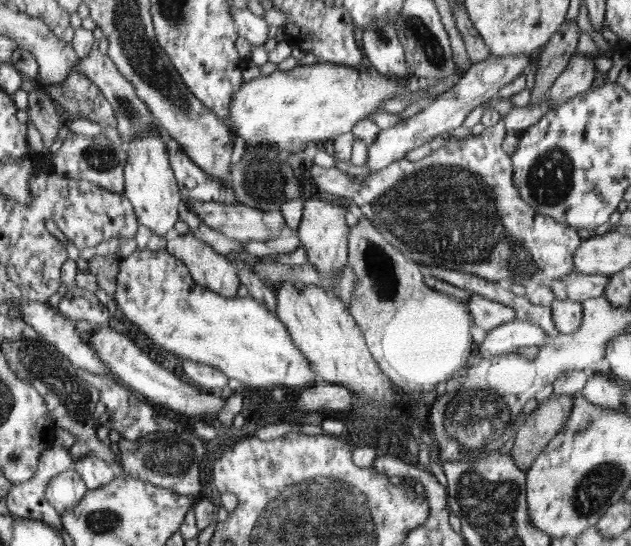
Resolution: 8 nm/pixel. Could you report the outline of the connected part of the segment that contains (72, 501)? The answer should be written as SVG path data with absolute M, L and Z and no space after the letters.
M73 468L59 473L47 485L46 497L58 514L75 507L87 492L87 485Z

